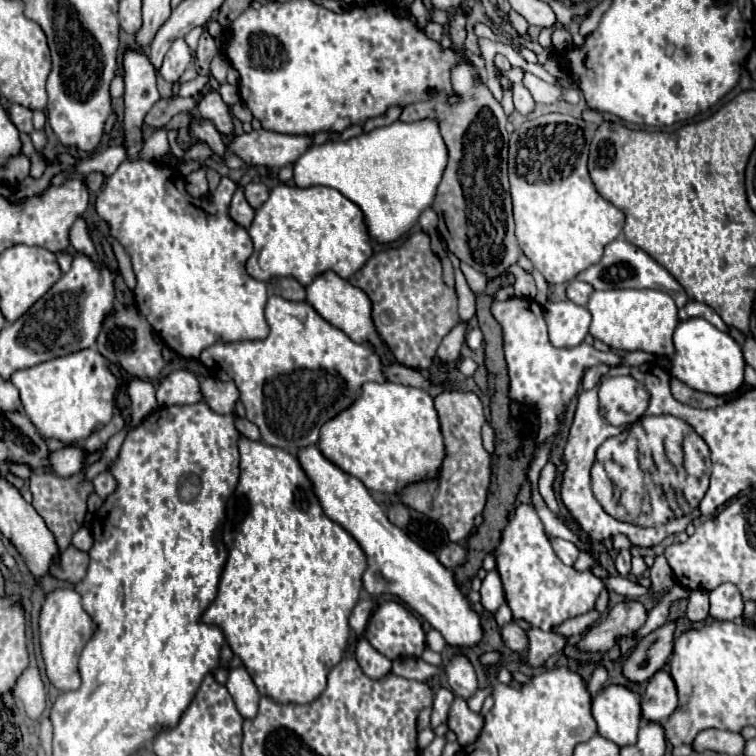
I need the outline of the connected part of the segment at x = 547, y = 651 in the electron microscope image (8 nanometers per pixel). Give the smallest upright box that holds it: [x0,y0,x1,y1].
[516,619,566,667]

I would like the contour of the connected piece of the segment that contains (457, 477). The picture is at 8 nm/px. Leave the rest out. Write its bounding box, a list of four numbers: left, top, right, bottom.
[400,391,490,543]

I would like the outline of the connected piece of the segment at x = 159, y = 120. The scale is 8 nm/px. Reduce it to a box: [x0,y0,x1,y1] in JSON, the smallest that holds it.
[144,97,196,129]

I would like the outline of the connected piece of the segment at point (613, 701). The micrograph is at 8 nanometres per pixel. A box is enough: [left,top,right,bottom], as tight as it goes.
[592,685,640,747]

